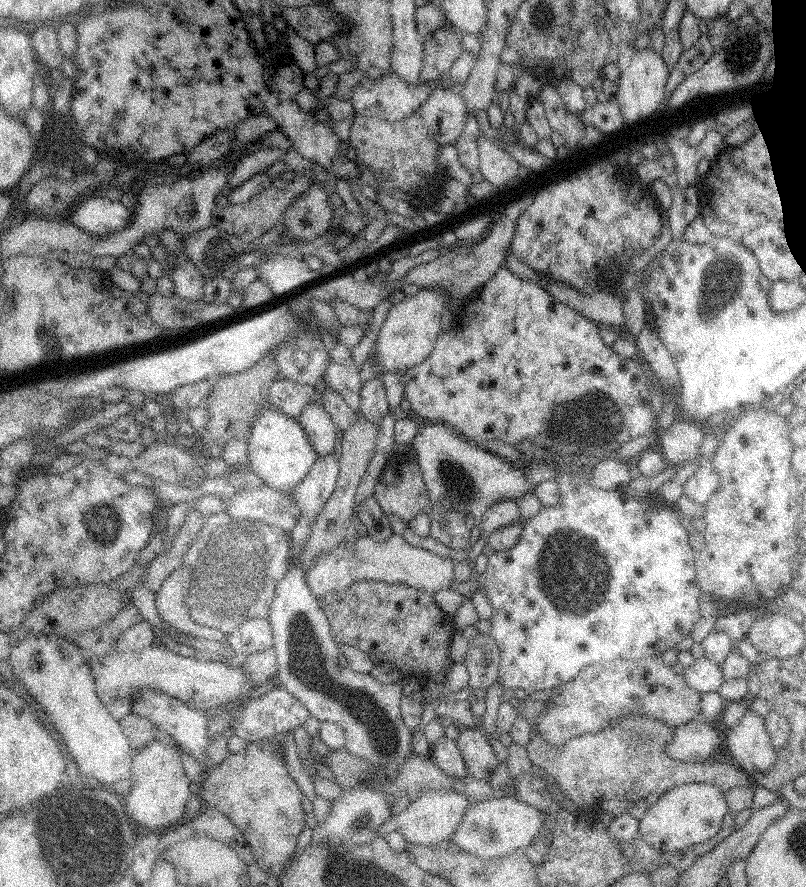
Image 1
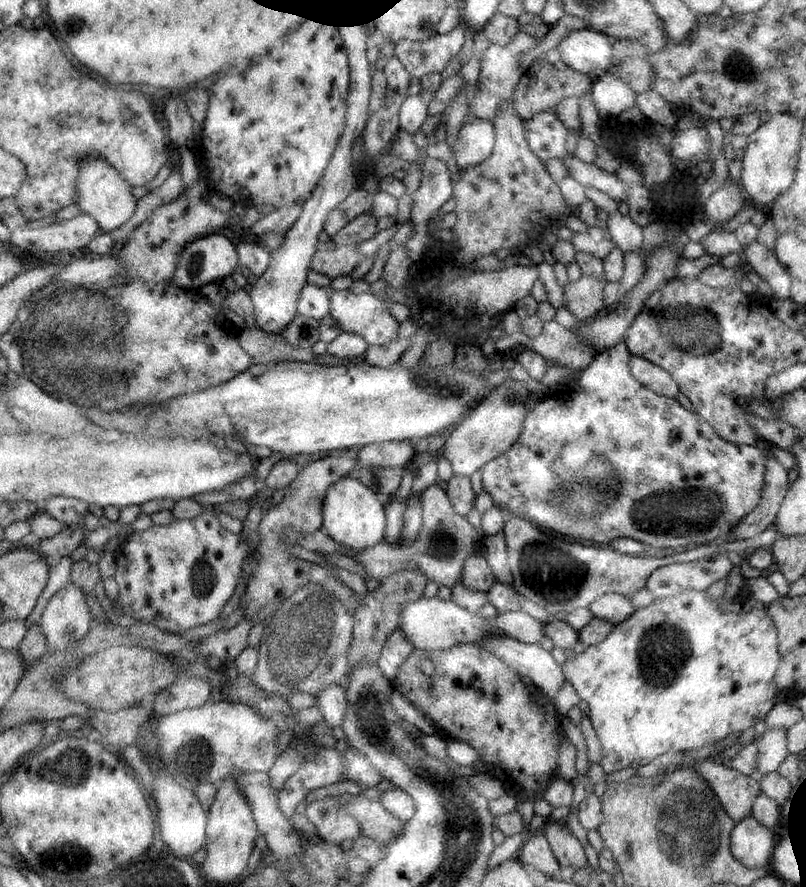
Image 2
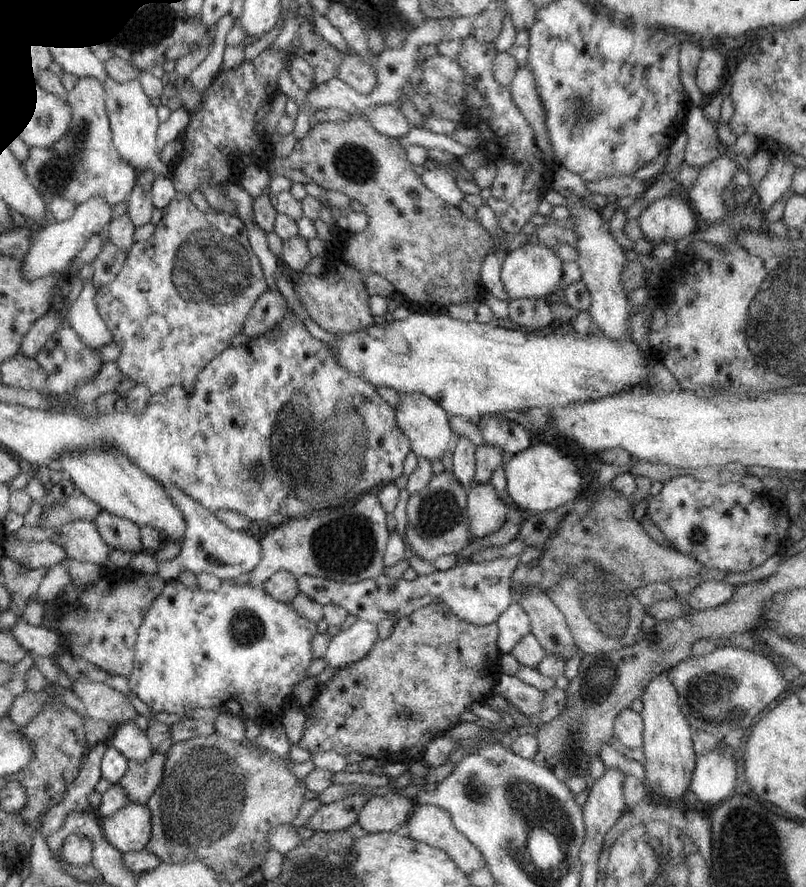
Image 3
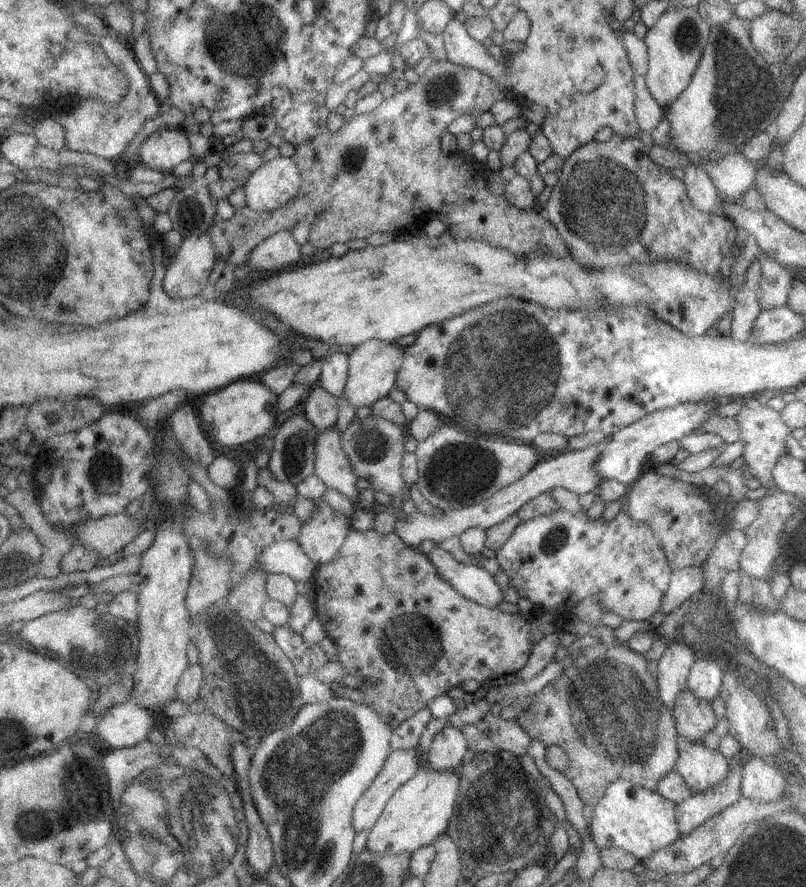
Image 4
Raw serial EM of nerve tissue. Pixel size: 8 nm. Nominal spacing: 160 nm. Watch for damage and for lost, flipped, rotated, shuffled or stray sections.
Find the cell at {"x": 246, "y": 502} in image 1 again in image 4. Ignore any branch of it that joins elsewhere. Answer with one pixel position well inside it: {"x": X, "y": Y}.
{"x": 375, "y": 445}

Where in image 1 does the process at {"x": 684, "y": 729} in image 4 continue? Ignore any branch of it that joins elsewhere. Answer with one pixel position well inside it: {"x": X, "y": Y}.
{"x": 649, "y": 688}

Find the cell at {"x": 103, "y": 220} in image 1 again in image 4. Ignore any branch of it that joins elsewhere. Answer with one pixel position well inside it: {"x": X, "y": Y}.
{"x": 165, "y": 149}

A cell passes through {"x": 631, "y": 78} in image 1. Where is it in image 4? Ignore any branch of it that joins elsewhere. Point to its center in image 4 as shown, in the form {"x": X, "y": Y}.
{"x": 675, "y": 46}

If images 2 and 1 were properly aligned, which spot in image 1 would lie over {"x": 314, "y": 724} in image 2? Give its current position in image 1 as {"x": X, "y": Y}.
{"x": 250, "y": 667}

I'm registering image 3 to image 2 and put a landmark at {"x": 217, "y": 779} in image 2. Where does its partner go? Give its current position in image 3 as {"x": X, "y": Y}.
{"x": 683, "y": 717}

